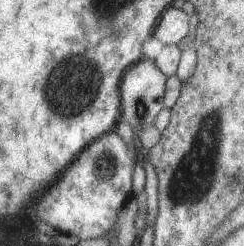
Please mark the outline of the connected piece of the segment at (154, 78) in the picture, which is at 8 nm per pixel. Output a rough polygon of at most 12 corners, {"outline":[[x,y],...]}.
{"outline":[[147,57],[119,85],[121,116],[135,132],[164,109],[167,77]]}

